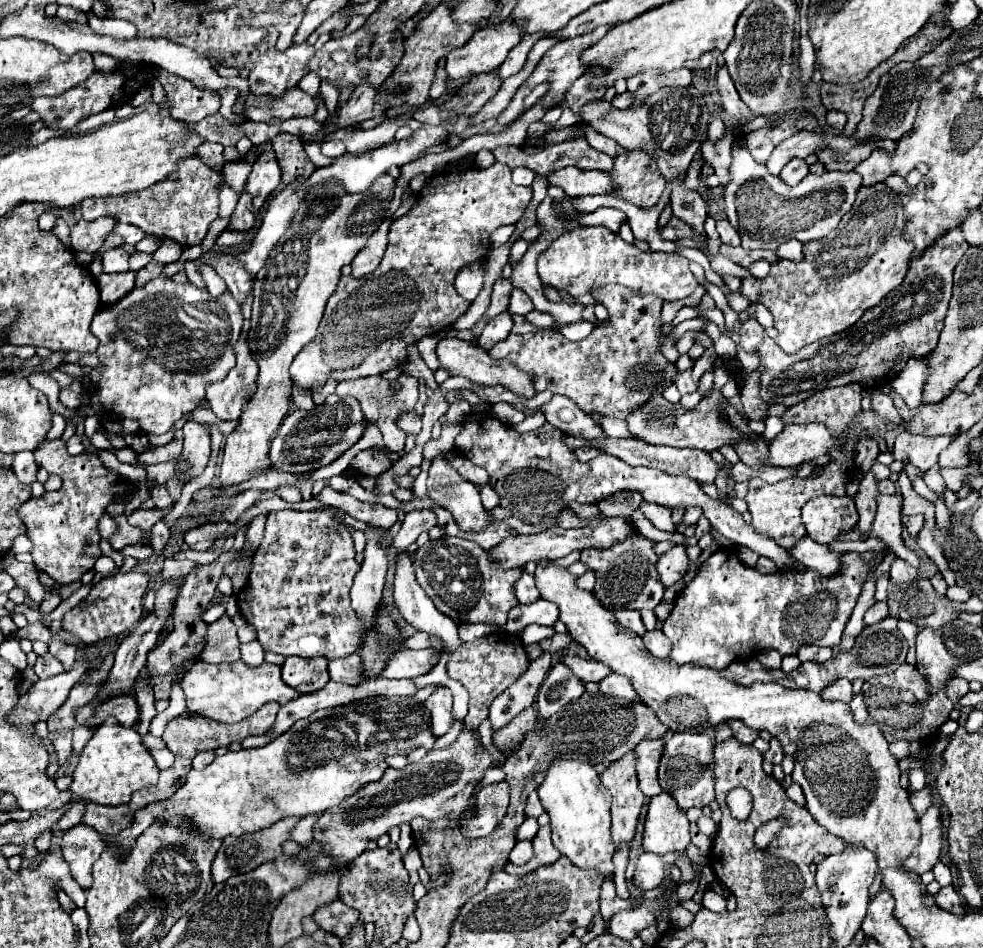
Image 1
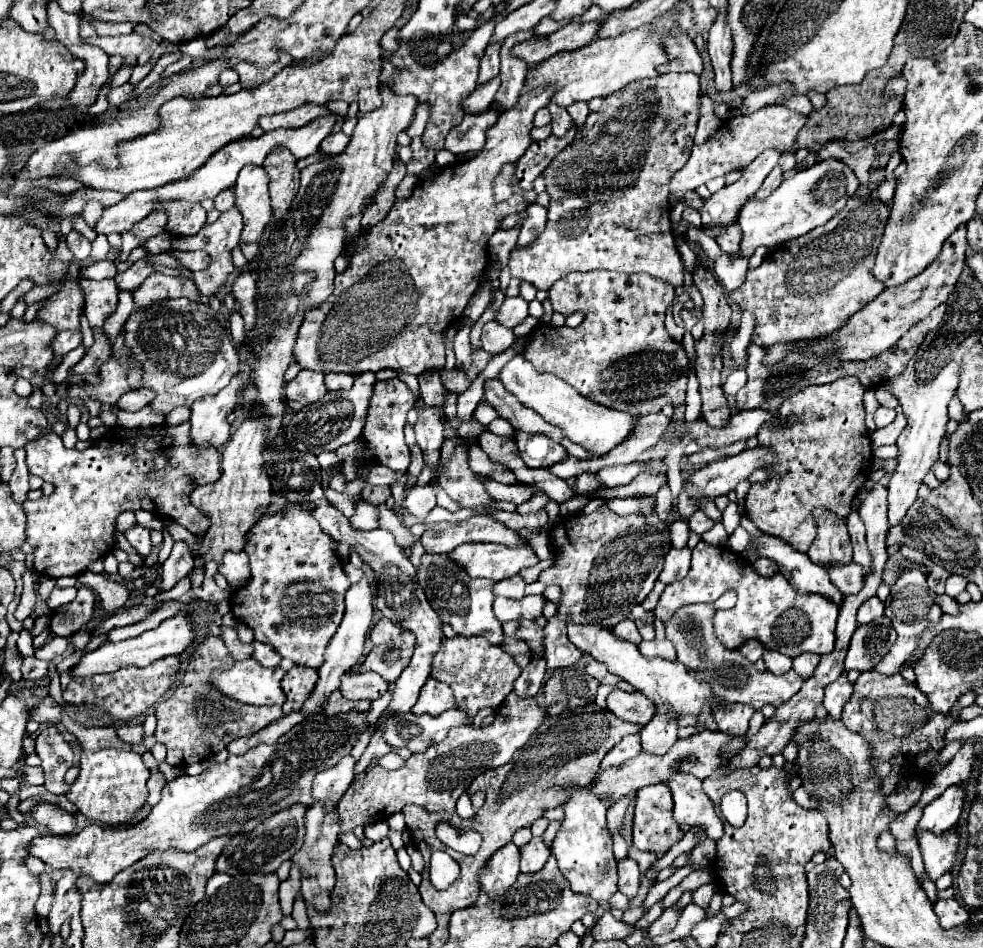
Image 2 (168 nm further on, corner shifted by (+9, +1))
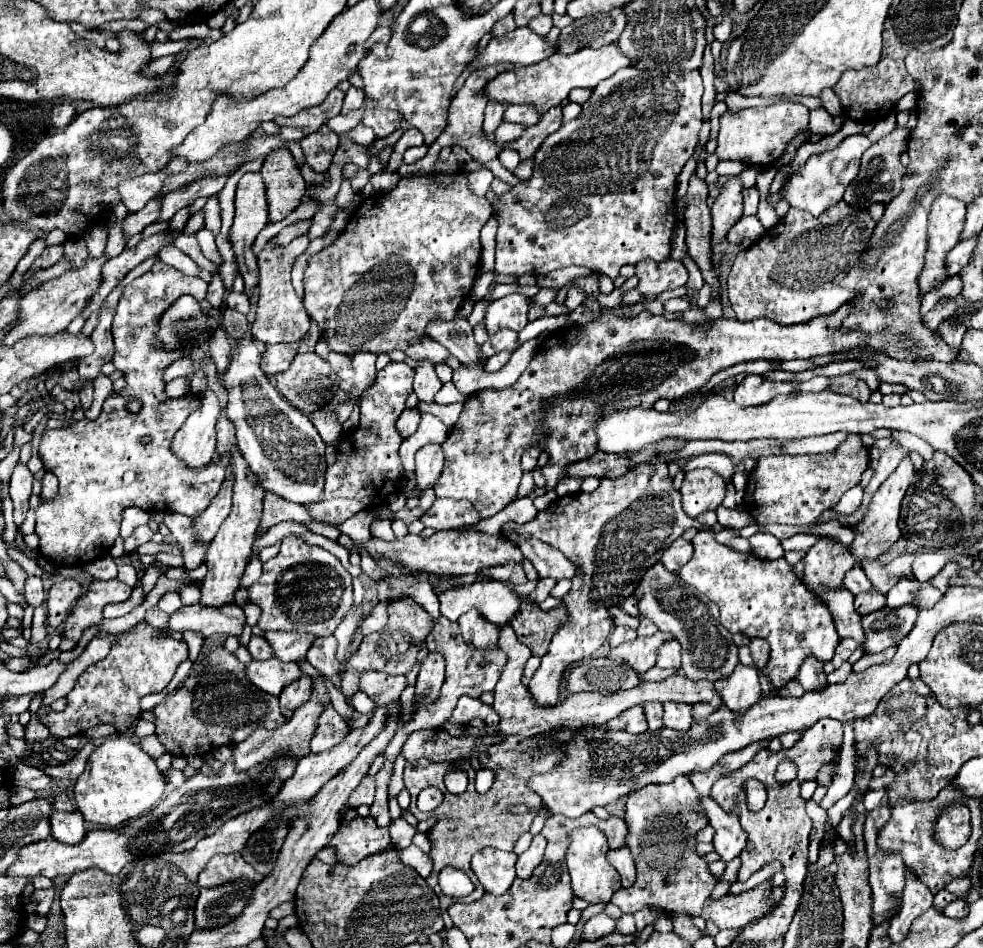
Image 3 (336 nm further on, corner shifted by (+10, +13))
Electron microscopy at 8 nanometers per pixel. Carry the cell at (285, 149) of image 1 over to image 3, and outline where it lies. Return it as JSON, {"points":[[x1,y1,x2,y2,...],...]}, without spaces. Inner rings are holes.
{"points":[[273,150,261,168,265,186,267,186,267,204,269,204,269,222,283,220,289,216,301,202,305,194,305,180,299,172,297,160,291,150]]}

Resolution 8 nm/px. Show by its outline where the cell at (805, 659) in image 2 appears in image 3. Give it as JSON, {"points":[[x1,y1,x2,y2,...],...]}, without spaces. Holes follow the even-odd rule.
{"points":[[805,658,799,672,797,672,797,682,805,690,815,690,819,686,825,686,825,674,823,674,823,662,817,658]]}

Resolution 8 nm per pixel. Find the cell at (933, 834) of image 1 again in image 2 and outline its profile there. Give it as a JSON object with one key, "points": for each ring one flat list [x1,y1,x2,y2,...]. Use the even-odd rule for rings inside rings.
{"points":[[962,786,946,788,942,796,938,796,924,808,922,820,918,822,918,832,932,830,934,834,942,834,950,830,962,814,964,800,966,800,966,790]]}

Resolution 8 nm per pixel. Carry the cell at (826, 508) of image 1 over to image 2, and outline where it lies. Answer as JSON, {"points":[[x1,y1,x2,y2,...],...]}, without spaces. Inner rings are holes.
{"points":[[822,508,814,510,818,522,818,534,806,552,810,560,822,568,844,566,852,562,852,544,846,530,846,520,824,512]]}

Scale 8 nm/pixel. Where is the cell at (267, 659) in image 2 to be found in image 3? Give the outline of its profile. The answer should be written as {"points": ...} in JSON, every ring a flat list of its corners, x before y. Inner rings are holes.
{"points":[[265,630,263,638,271,644,275,658,279,658,281,662,305,658,309,646,315,640,309,634,293,634,293,632,279,632,279,630]]}

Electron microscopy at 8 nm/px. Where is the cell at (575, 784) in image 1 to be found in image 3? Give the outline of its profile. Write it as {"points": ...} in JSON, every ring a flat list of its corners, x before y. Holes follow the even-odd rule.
{"points":[[597,826,575,828,569,832,569,848,567,848,567,868,571,874,571,886,575,896,587,902,609,902,613,892,621,888,617,870,607,862,607,838]]}

